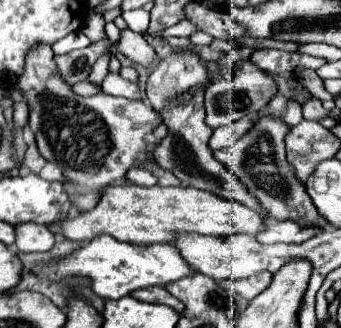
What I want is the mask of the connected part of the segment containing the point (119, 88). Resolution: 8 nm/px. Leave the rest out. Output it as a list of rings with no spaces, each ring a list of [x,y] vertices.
[[[108,71],[108,75],[102,81],[102,91],[106,91],[108,95],[116,95],[116,97],[128,97],[128,99],[138,99],[138,85],[126,81],[124,77],[120,77],[118,73]]]

